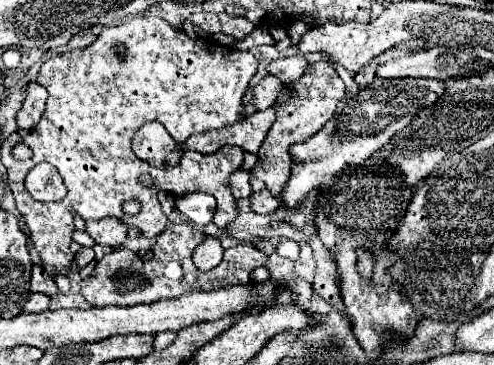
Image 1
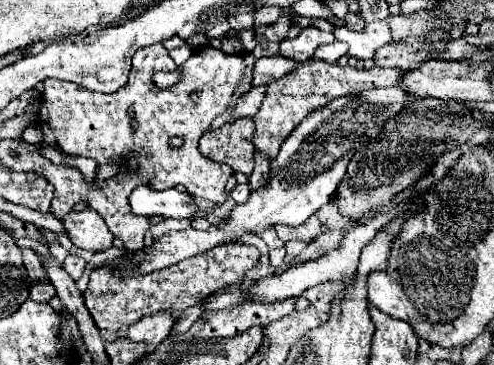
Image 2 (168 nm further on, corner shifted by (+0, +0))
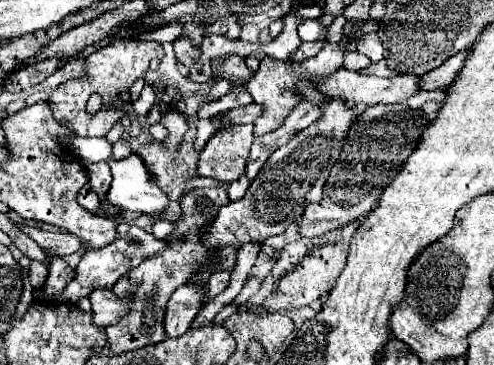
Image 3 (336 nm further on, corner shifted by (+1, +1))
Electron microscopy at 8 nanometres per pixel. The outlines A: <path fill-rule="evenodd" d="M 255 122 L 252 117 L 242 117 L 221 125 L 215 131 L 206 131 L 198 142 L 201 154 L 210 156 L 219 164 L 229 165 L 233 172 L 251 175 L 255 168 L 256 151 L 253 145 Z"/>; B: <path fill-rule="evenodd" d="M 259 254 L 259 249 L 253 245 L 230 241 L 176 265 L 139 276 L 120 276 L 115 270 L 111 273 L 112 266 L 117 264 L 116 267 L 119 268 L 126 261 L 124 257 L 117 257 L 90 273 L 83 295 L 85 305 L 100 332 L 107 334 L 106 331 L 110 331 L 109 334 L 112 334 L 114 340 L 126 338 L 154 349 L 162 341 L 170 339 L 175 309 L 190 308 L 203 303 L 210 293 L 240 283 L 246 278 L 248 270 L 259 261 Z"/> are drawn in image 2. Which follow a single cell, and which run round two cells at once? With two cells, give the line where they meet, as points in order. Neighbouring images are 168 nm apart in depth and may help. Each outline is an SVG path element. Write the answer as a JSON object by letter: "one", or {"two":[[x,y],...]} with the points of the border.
{"A":"one","B":{"two":[[172,311],[170,309],[158,310],[139,318],[127,326],[119,328],[112,334]]}}

